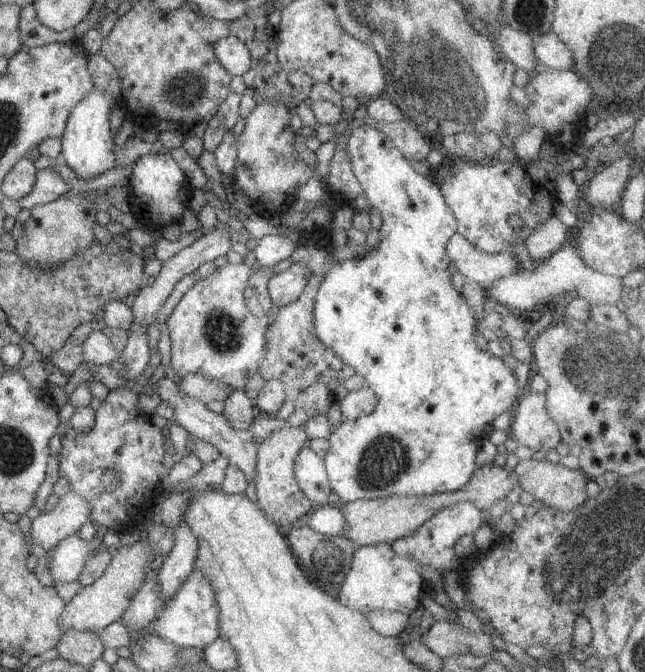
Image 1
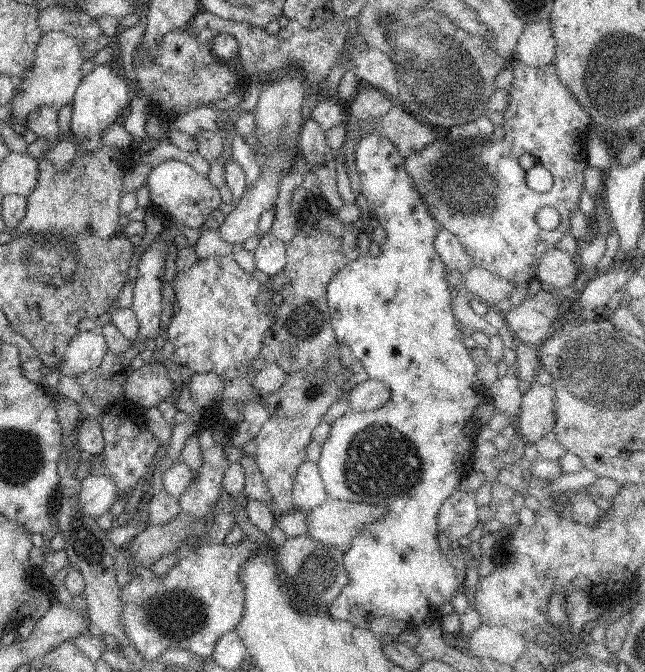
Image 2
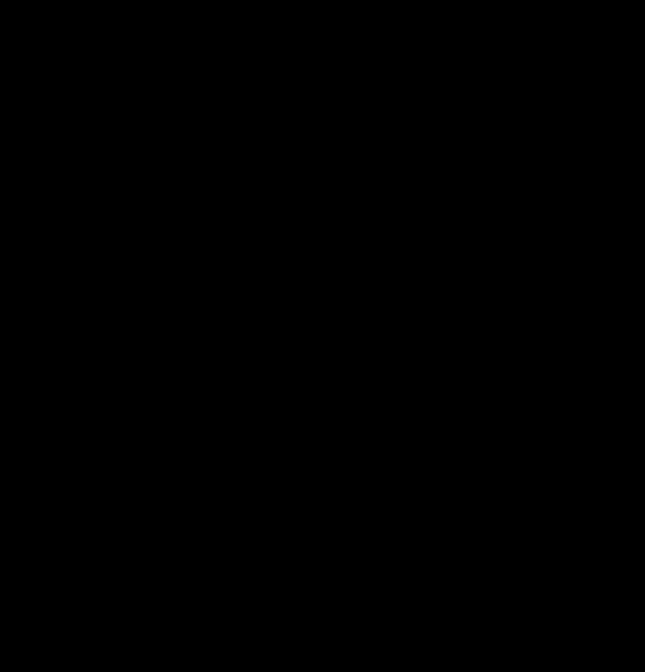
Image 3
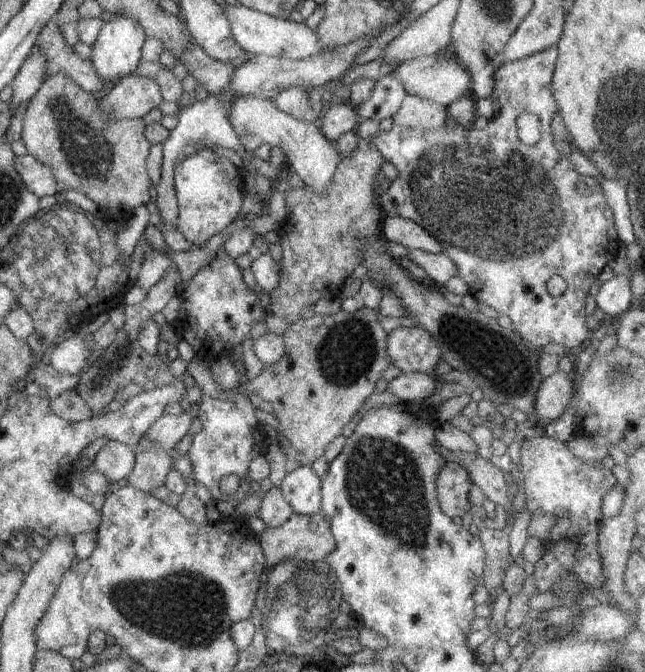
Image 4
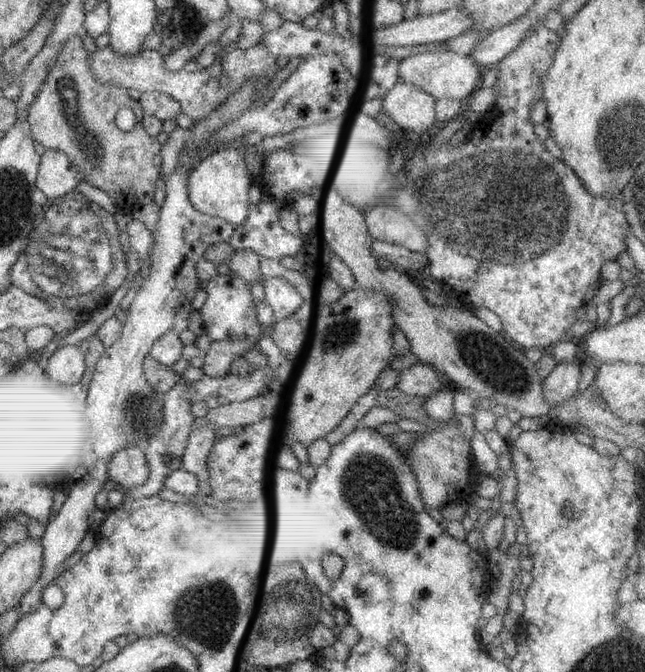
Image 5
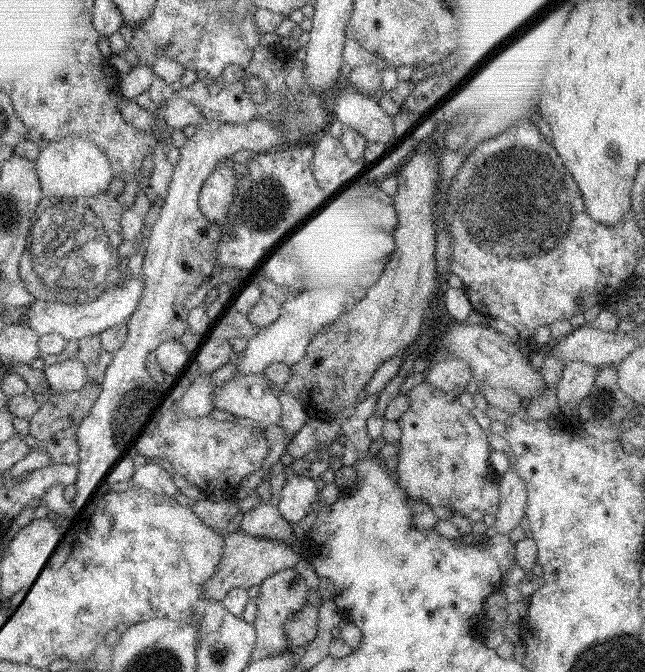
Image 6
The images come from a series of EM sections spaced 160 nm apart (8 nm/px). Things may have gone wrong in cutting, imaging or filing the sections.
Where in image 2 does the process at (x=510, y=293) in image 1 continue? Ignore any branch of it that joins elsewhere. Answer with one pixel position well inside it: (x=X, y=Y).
(x=491, y=288)

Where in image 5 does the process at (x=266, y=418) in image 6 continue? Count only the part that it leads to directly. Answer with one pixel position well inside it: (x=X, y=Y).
(x=239, y=415)

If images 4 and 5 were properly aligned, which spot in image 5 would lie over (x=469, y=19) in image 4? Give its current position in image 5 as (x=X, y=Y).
(x=453, y=16)

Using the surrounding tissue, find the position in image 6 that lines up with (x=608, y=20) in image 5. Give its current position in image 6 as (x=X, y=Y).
(x=598, y=5)

